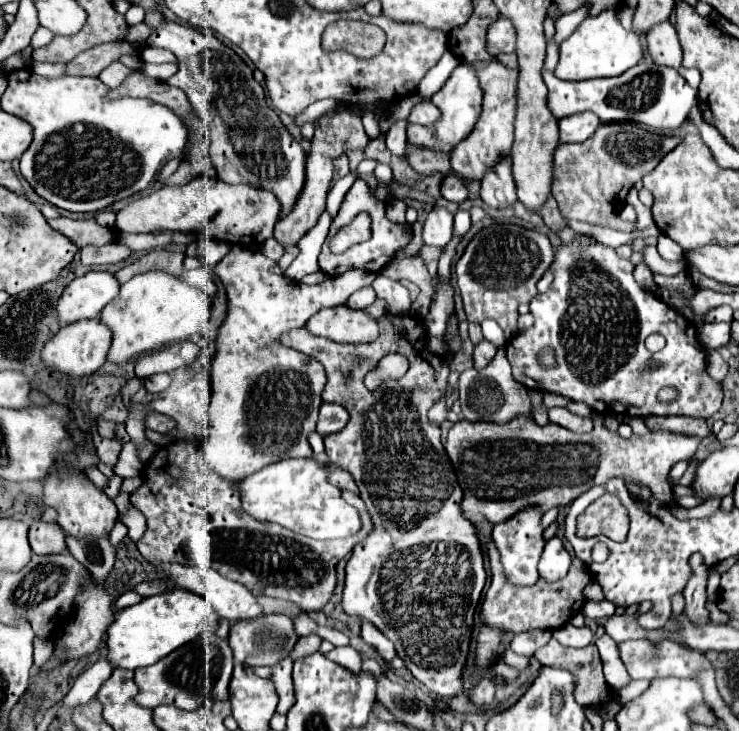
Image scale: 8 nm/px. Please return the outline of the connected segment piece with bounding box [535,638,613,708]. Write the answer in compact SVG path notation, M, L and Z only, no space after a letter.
M555 638L549 640L543 648L535 652L535 658L555 668L564 668L577 678L575 688L575 700L581 706L603 706L613 700L613 692L607 686L601 670L601 658L595 644L589 644L585 648L563 648Z

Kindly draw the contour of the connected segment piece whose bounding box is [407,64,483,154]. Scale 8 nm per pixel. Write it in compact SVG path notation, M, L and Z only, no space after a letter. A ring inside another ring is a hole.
M459 64L451 78L445 82L445 86L441 88L441 92L437 92L431 102L439 108L441 118L437 120L437 124L429 124L429 126L417 126L417 124L409 124L407 126L407 142L415 144L419 148L427 148L427 150L435 150L435 152L445 152L449 154L453 150L453 146L461 140L465 140L469 136L469 132L473 130L479 114L481 114L481 98L483 92L479 88L477 76L473 72L473 68Z

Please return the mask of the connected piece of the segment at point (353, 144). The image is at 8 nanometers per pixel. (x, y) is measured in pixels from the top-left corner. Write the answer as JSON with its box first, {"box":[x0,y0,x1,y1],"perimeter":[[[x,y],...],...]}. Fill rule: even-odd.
{"box":[273,112,369,248],"perimeter":[[[333,112],[333,114],[325,114],[317,120],[315,136],[311,140],[311,154],[307,158],[307,180],[305,180],[301,198],[297,200],[289,218],[283,218],[281,222],[275,224],[273,234],[275,234],[275,240],[283,248],[295,246],[317,224],[319,216],[323,214],[327,190],[329,190],[331,178],[333,178],[333,160],[343,156],[347,150],[363,150],[367,144],[369,144],[369,136],[363,130],[361,118],[353,112]]]}

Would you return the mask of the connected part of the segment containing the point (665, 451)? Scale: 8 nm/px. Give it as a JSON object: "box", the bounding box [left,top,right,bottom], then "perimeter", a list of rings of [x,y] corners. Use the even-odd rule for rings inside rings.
{"box":[445,416,701,524],"perimeter":[[[603,416],[593,422],[593,432],[589,434],[577,434],[551,422],[539,426],[533,418],[513,418],[513,422],[507,422],[505,426],[493,426],[493,422],[459,420],[449,430],[445,450],[453,462],[457,480],[465,494],[461,508],[465,512],[479,512],[491,524],[499,524],[509,520],[513,514],[517,514],[517,510],[523,510],[525,506],[541,506],[543,514],[555,506],[567,506],[573,498],[593,488],[595,484],[605,484],[609,478],[623,478],[625,484],[647,486],[651,490],[651,498],[669,506],[673,502],[673,496],[671,484],[667,482],[667,474],[675,462],[689,460],[699,448],[699,444],[701,440],[697,436],[681,436],[667,432],[651,432],[647,436],[633,434],[629,440],[625,440],[617,432],[611,432],[603,426]]]}

